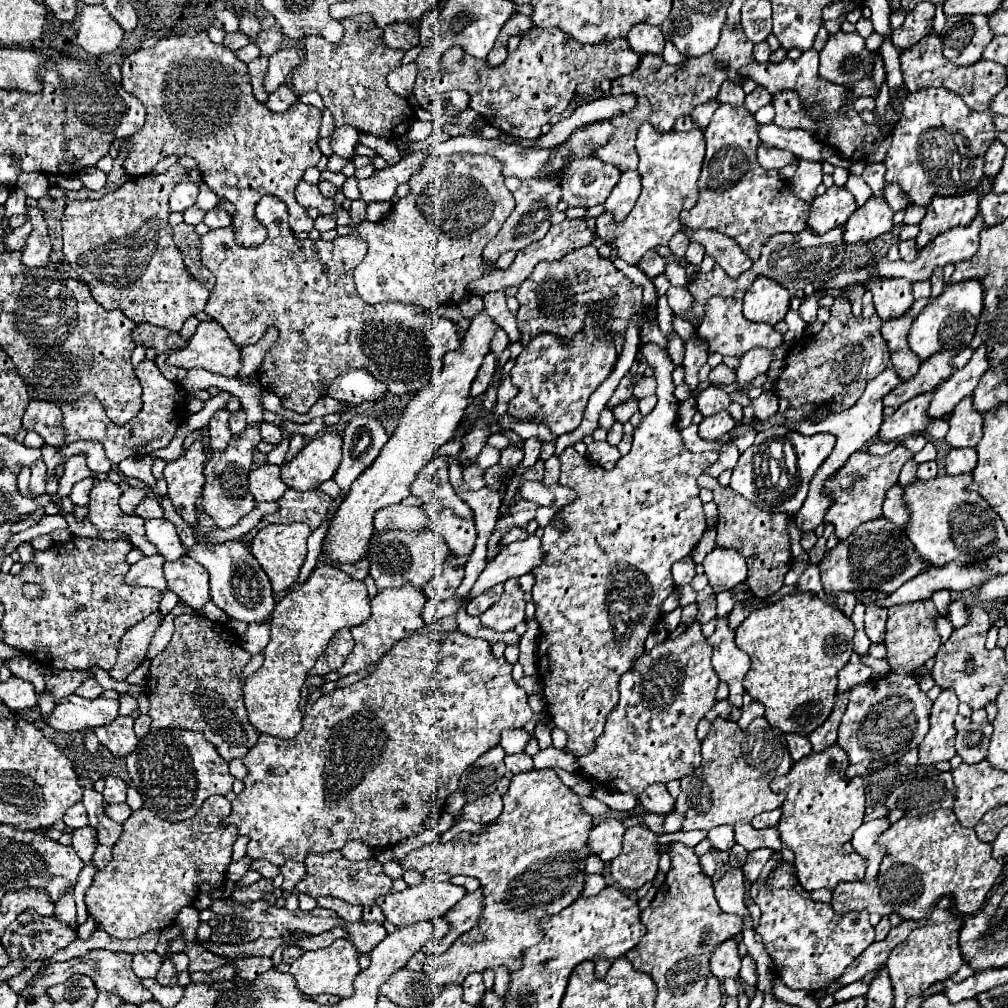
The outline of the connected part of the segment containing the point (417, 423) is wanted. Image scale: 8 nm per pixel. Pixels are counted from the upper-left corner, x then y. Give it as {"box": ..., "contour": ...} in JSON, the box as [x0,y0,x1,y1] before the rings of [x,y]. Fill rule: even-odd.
{"box":[322,312,496,564],"contour":[[[486,312],[472,318],[462,344],[454,352],[446,354],[442,372],[436,374],[406,404],[394,434],[384,444],[382,452],[378,454],[374,464],[370,468],[366,468],[364,474],[358,476],[358,480],[352,484],[350,492],[346,494],[344,502],[336,510],[336,514],[330,522],[330,532],[324,538],[324,548],[322,548],[326,564],[358,562],[368,552],[368,544],[374,534],[372,522],[374,522],[376,510],[402,502],[406,496],[410,496],[410,484],[414,482],[416,474],[454,436],[454,432],[462,420],[462,414],[464,414],[466,406],[470,404],[468,392],[470,392],[472,380],[476,378],[476,368],[480,368],[484,356],[488,354],[488,344],[492,340],[494,332],[496,332],[496,322]]]}

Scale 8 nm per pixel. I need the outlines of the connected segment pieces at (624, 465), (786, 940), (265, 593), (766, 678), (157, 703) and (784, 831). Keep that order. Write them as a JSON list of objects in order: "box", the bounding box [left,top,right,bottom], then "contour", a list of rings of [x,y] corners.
[{"box":[532,344,720,756],"contour":[[[644,344],[642,354],[648,366],[654,368],[658,382],[656,408],[644,416],[634,430],[632,450],[616,462],[612,472],[580,456],[572,446],[564,448],[560,458],[558,484],[576,490],[578,498],[562,506],[550,520],[542,534],[544,564],[532,570],[536,584],[532,588],[532,602],[536,606],[536,620],[540,624],[538,646],[538,674],[544,682],[546,712],[552,716],[554,726],[568,734],[566,748],[574,756],[586,756],[596,750],[596,740],[604,734],[606,720],[618,704],[618,682],[634,662],[644,654],[644,642],[654,626],[662,620],[662,602],[674,590],[670,568],[674,562],[690,556],[706,530],[702,502],[698,498],[698,476],[714,464],[720,456],[718,450],[690,452],[684,448],[676,417],[678,401],[674,398],[672,360],[658,344]]]},{"box":[756,864,874,992],"contour":[[[780,864],[772,874],[770,890],[762,888],[756,904],[762,910],[756,932],[762,936],[766,952],[770,954],[776,974],[792,990],[818,992],[834,984],[842,972],[874,942],[874,928],[866,912],[848,912],[838,916],[830,904],[802,898],[794,890],[792,868]]]},{"box":[188,540,274,622],"contour":[[[240,540],[224,542],[218,546],[208,544],[196,544],[188,552],[198,564],[202,564],[210,574],[210,596],[216,606],[220,606],[230,618],[242,620],[242,622],[266,622],[274,608],[274,592],[272,584],[262,570],[262,566],[252,556],[250,548],[244,546]]]},{"box":[736,592,854,736],"contour":[[[794,592],[776,604],[754,610],[736,628],[736,646],[752,660],[744,688],[766,708],[764,718],[782,732],[808,736],[830,716],[836,702],[836,674],[848,664],[854,624],[814,592]]]},{"box":[146,616,260,760],"contour":[[[176,616],[170,644],[150,664],[146,688],[152,730],[196,730],[216,746],[224,760],[244,758],[260,736],[248,722],[240,690],[240,676],[248,660],[250,654],[240,646],[240,638],[228,626],[204,616]]]},{"box":[770,744,864,890],"contour":[[[832,744],[822,752],[812,752],[794,762],[786,776],[776,776],[770,784],[774,792],[786,794],[782,818],[776,828],[782,844],[796,854],[796,878],[806,890],[834,890],[842,880],[854,882],[864,878],[864,858],[850,844],[854,830],[864,818],[864,784],[860,776],[848,778],[846,768],[846,752],[838,744]]]}]

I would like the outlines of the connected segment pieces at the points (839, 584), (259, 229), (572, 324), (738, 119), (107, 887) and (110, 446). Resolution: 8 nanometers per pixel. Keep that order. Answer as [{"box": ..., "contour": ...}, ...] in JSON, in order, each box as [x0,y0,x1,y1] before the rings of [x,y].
[{"box":[818,518,924,594],"contour":[[[880,518],[862,524],[862,528],[856,528],[856,534],[828,550],[818,568],[826,594],[856,592],[866,588],[892,594],[896,588],[900,588],[900,584],[908,582],[912,576],[918,576],[924,570],[924,562],[920,556],[916,556],[906,532],[896,528],[890,520]]]},{"box":[112,32,322,248],"contour":[[[198,32],[194,36],[164,38],[150,48],[134,50],[122,64],[122,86],[126,92],[134,94],[148,112],[146,124],[136,134],[112,142],[116,150],[126,148],[128,156],[124,158],[124,168],[130,176],[142,176],[152,172],[152,168],[160,160],[172,154],[194,158],[206,186],[216,196],[226,198],[236,206],[232,226],[236,242],[244,248],[260,246],[268,236],[266,228],[256,220],[254,210],[260,198],[266,194],[278,196],[288,206],[294,232],[310,232],[314,228],[314,220],[308,216],[306,208],[298,204],[294,190],[302,180],[304,170],[316,166],[322,158],[322,152],[318,148],[318,128],[322,112],[318,108],[296,102],[288,112],[278,114],[272,112],[266,104],[260,104],[252,96],[246,64],[238,60],[236,54],[224,44],[214,44],[206,32]]]},{"box":[516,246,642,352],"contour":[[[594,246],[578,248],[564,256],[558,262],[540,262],[536,264],[532,276],[528,276],[516,294],[520,302],[520,310],[516,314],[518,330],[520,330],[520,344],[528,344],[528,340],[540,332],[552,332],[556,336],[574,336],[582,328],[584,314],[588,312],[588,304],[596,300],[612,300],[616,308],[612,310],[612,324],[608,330],[616,332],[616,348],[622,352],[624,344],[624,330],[632,316],[632,306],[642,304],[642,288],[634,286],[612,262],[600,258]]]},{"box":[680,104,810,262],"contour":[[[722,104],[714,112],[704,136],[706,156],[698,178],[700,196],[694,208],[680,212],[680,222],[690,228],[708,228],[726,234],[756,262],[768,236],[778,232],[800,232],[806,226],[810,204],[800,200],[778,176],[768,176],[758,164],[756,150],[760,138],[756,136],[756,120],[748,110]]]},{"box":[86,796,238,938],"contour":[[[210,796],[196,816],[182,822],[168,822],[158,818],[152,810],[136,810],[122,826],[122,836],[112,848],[112,860],[96,872],[92,886],[86,890],[86,906],[92,918],[112,938],[138,938],[150,930],[162,930],[174,924],[178,912],[194,904],[200,886],[208,884],[216,890],[224,888],[226,872],[232,862],[232,844],[238,836],[236,826],[226,826],[224,818],[230,814],[230,802],[224,796]]]},{"box":[62,360,186,464],"contour":[[[152,360],[142,362],[138,368],[138,380],[142,384],[142,410],[138,416],[128,420],[124,426],[116,426],[114,422],[108,420],[102,404],[94,396],[84,396],[82,400],[76,400],[72,404],[62,406],[64,414],[64,428],[68,432],[66,442],[76,442],[76,440],[94,440],[100,442],[106,450],[106,456],[110,462],[118,464],[124,458],[130,456],[142,456],[150,454],[158,448],[166,448],[176,432],[176,428],[182,422],[182,414],[186,414],[186,390],[174,382],[168,382],[158,366]]]}]

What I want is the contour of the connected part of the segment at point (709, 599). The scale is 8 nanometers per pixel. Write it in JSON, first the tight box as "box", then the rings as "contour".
{"box":[696,586,716,624],"contour":[[[706,586],[702,592],[698,592],[696,604],[698,604],[698,616],[696,616],[696,620],[700,624],[706,624],[708,620],[712,620],[716,616],[716,594],[712,592],[712,588]]]}

